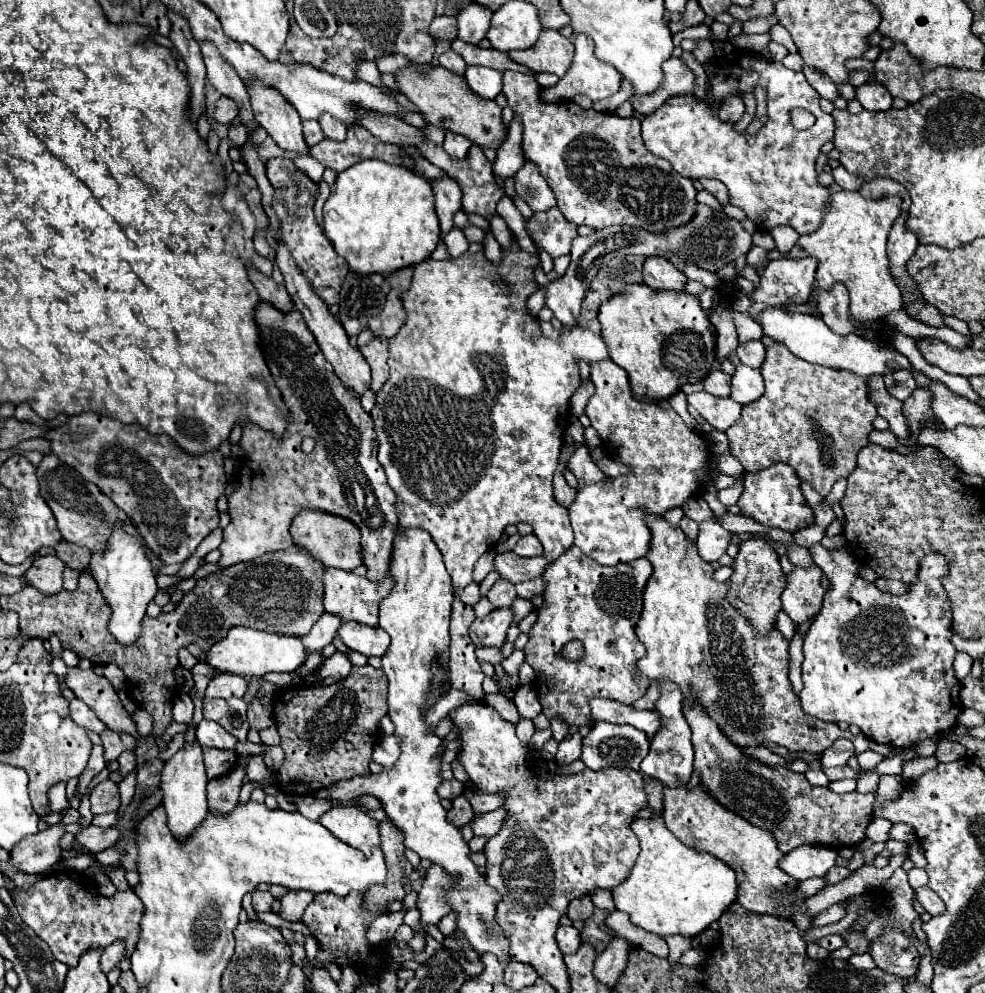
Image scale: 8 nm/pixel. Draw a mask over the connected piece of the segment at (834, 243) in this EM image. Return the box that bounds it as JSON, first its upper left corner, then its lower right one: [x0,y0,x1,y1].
[768,191,903,323]

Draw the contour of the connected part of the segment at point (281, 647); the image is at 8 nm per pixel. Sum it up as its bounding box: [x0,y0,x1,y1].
[205,627,305,675]

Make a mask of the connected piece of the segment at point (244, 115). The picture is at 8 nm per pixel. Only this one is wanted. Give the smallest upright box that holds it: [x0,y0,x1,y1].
[201,41,255,133]

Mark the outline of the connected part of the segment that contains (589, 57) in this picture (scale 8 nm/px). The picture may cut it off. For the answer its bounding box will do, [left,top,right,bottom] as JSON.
[541,35,621,103]

